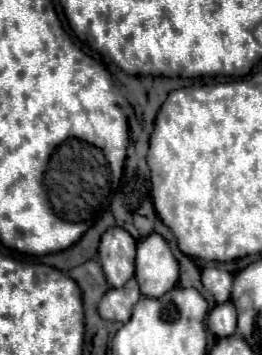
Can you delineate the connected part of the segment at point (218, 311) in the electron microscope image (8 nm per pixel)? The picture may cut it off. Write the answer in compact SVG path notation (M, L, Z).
M224 302L224 304L218 304L210 310L208 314L208 330L212 334L216 334L218 338L224 338L224 336L230 336L236 332L236 310L234 310L234 304L232 302Z

